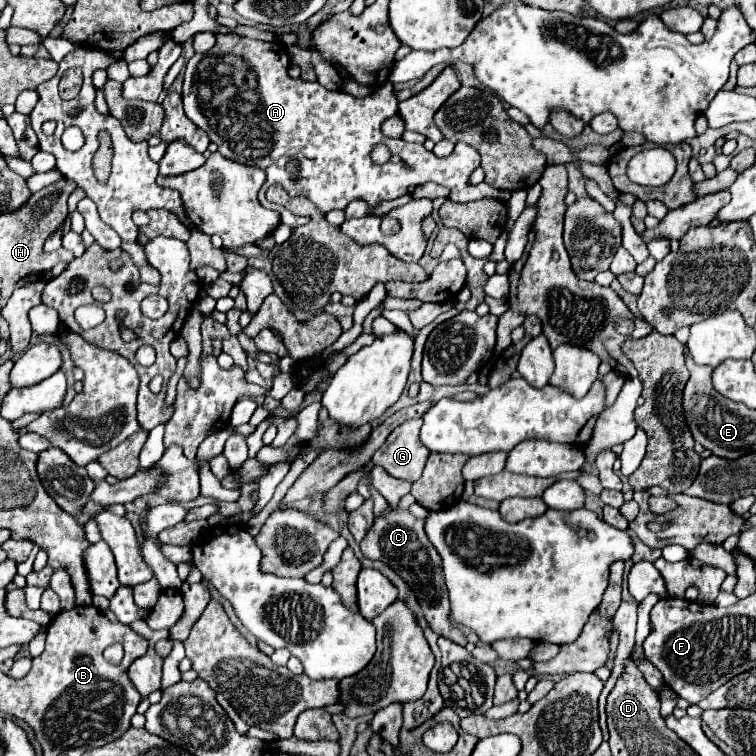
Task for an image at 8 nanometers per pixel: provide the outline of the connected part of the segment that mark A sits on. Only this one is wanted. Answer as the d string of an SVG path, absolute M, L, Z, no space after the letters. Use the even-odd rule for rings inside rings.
M215 33L217 43L213 49L201 55L193 55L185 65L185 83L183 83L183 105L185 115L203 131L207 131L209 139L217 143L219 153L231 161L259 167L267 171L275 163L285 163L287 159L299 159L301 173L299 181L293 183L287 173L279 179L279 183L285 183L285 191L293 195L307 197L319 213L329 211L343 211L351 201L361 199L367 203L369 209L377 209L385 201L393 201L399 195L411 193L417 185L423 185L427 181L439 183L451 191L451 199L457 203L475 201L483 197L493 197L507 201L509 191L493 189L485 183L471 185L469 175L477 169L479 153L465 145L457 143L455 151L447 159L435 157L431 151L427 151L423 145L407 143L403 139L389 139L381 133L381 123L387 117L393 117L397 111L397 97L391 81L375 87L375 91L363 99L353 97L345 91L329 91L319 83L305 83L303 79L293 79L287 75L287 69L291 65L291 59L283 45L279 43L267 43L249 39L237 33ZM383 143L391 149L391 159L385 165L375 165L369 157L369 151L373 145Z

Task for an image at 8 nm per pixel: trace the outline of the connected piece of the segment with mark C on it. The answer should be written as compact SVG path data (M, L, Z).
M393 509L385 517L377 517L367 537L361 543L361 551L367 559L377 559L387 563L409 585L409 589L415 593L419 601L425 621L437 635L445 639L453 639L457 645L463 645L463 647L467 645L465 635L459 629L451 627L447 619L449 597L447 597L447 587L441 573L441 557L435 551L435 547L429 543L423 531L423 519L415 519L409 511L401 511L401 509Z

